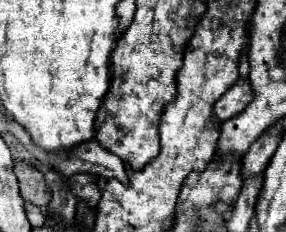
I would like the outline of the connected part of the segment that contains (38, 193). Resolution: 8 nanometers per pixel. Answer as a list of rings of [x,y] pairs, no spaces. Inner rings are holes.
[[[16,162],[16,176],[18,176],[18,184],[20,184],[20,196],[28,204],[34,204],[44,210],[48,206],[52,194],[50,194],[48,184],[44,182],[42,172],[34,170],[26,162]]]

